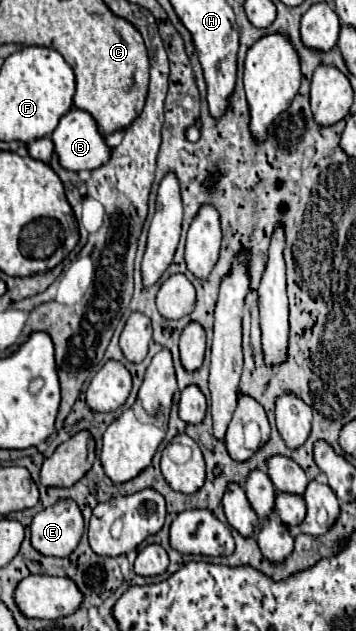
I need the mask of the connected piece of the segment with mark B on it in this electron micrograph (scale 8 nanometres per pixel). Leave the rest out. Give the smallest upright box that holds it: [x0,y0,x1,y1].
[50,107,110,171]

